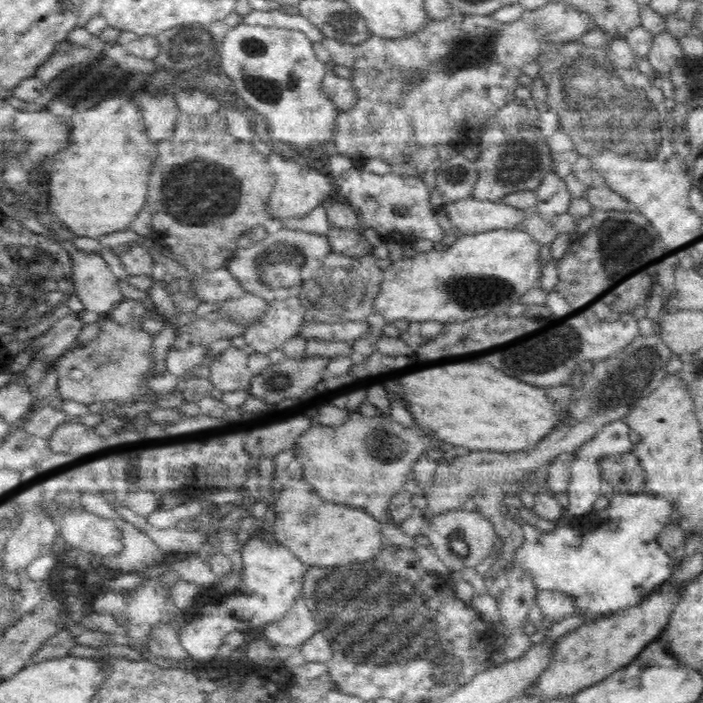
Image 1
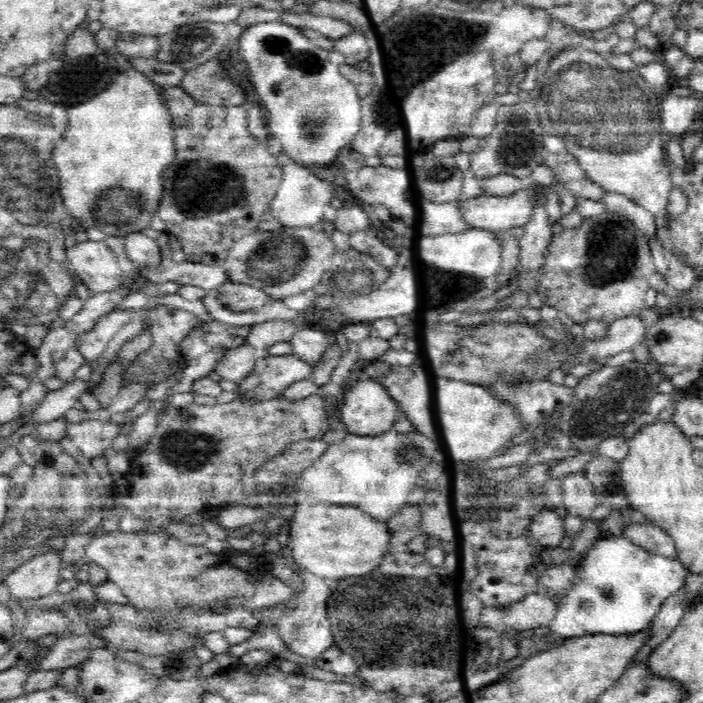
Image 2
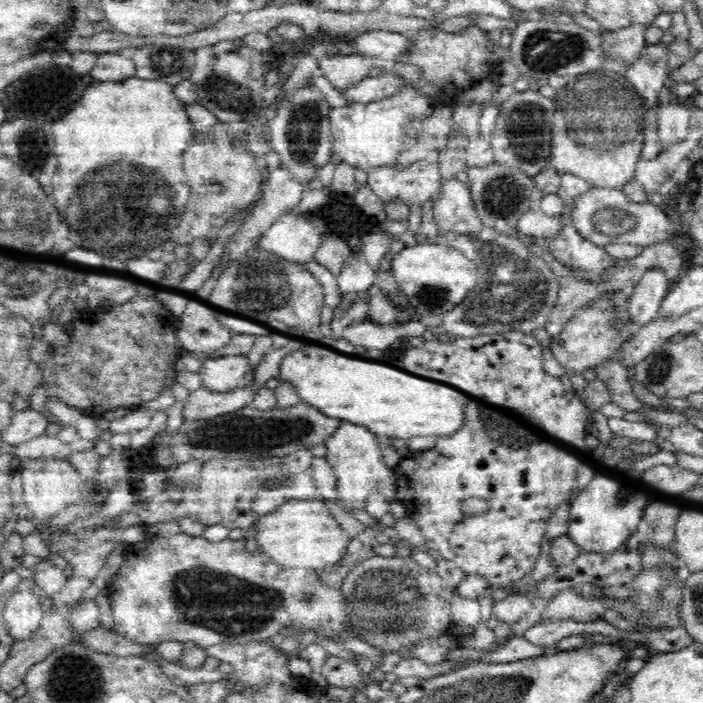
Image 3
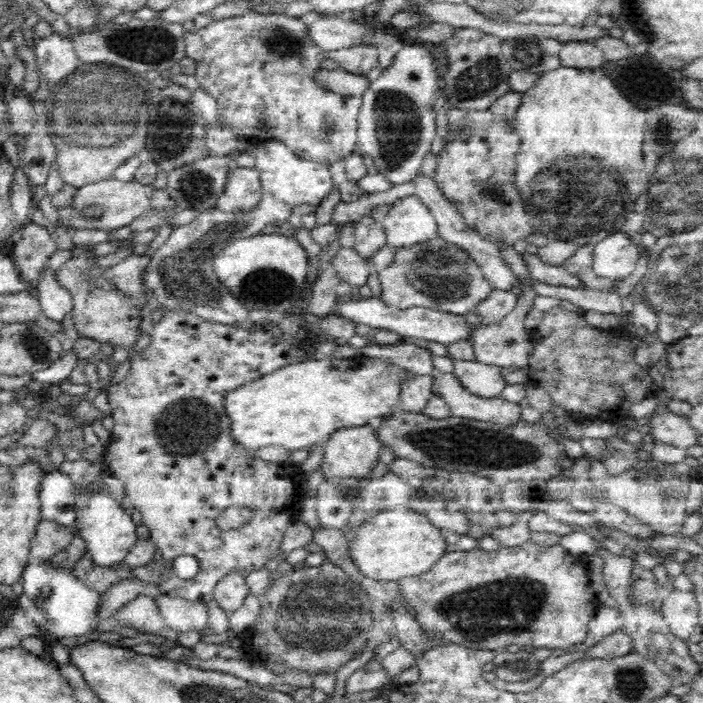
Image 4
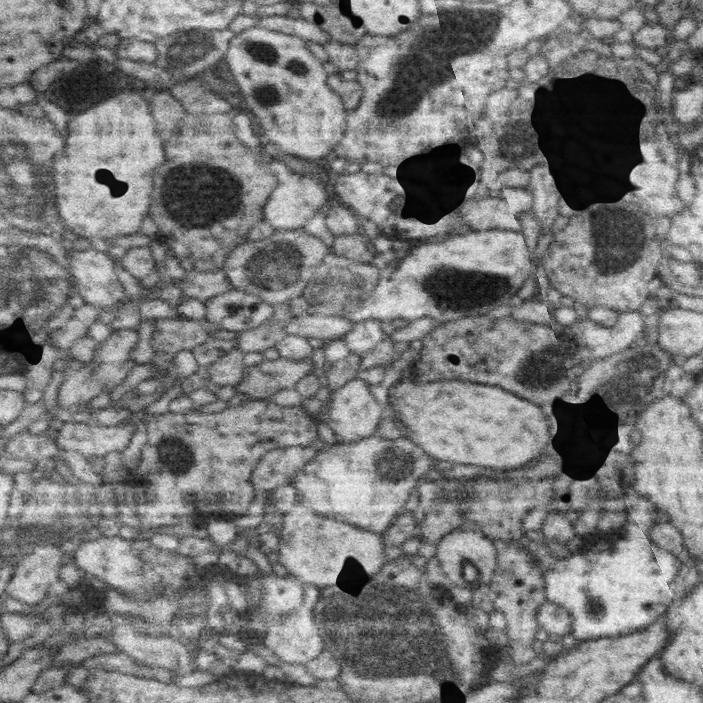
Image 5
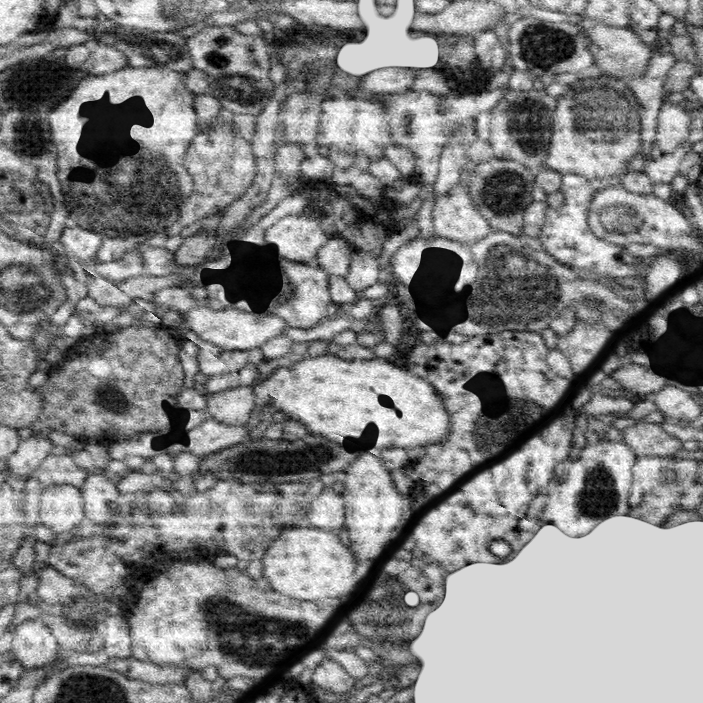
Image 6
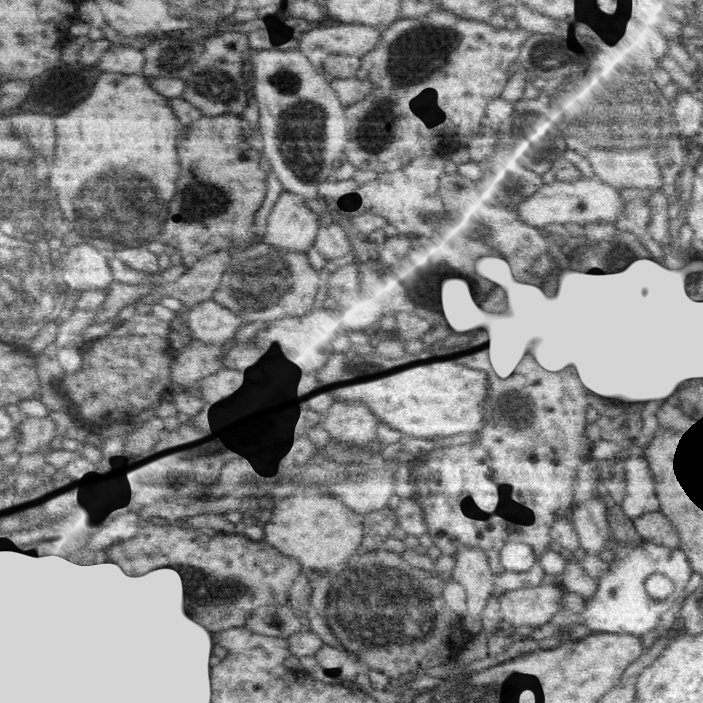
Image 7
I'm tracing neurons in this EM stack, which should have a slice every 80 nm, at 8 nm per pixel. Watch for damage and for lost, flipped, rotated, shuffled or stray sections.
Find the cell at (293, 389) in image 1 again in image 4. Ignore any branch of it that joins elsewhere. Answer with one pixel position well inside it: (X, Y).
(462, 404)

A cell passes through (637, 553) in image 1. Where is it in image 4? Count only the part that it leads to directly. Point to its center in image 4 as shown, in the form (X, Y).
(71, 612)

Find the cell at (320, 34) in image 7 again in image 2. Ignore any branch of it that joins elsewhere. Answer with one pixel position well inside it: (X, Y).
(333, 29)

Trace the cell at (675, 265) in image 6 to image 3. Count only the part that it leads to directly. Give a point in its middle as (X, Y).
(644, 302)

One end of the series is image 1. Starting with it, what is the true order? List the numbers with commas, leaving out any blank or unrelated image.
1, 5, 2, 7, 4, 3, 6

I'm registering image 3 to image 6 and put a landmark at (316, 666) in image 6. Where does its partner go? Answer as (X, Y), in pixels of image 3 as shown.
(326, 666)

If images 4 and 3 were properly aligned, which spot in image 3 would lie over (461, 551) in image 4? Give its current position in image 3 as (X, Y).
(245, 539)

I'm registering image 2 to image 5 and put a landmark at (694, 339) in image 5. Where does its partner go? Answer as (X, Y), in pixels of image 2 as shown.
(689, 347)

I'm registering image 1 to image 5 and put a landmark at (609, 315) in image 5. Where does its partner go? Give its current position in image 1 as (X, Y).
(608, 313)

